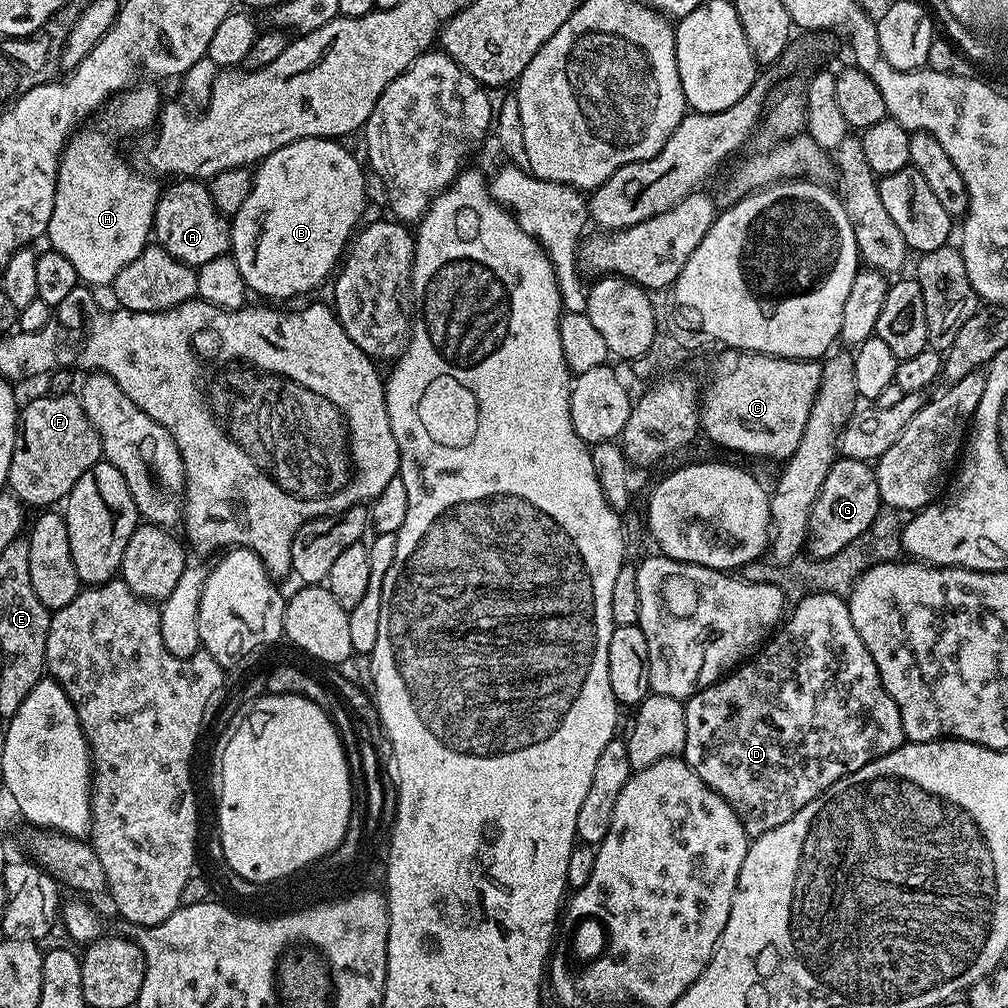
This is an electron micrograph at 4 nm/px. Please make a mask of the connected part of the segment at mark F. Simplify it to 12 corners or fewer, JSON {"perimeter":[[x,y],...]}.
{"perimeter":[[79,395],[19,409],[7,487],[44,510],[101,460]]}

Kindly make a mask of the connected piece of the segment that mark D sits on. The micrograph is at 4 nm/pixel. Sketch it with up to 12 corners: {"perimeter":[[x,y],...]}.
{"perimeter":[[812,592],[684,701],[750,838],[906,740],[847,599]]}

